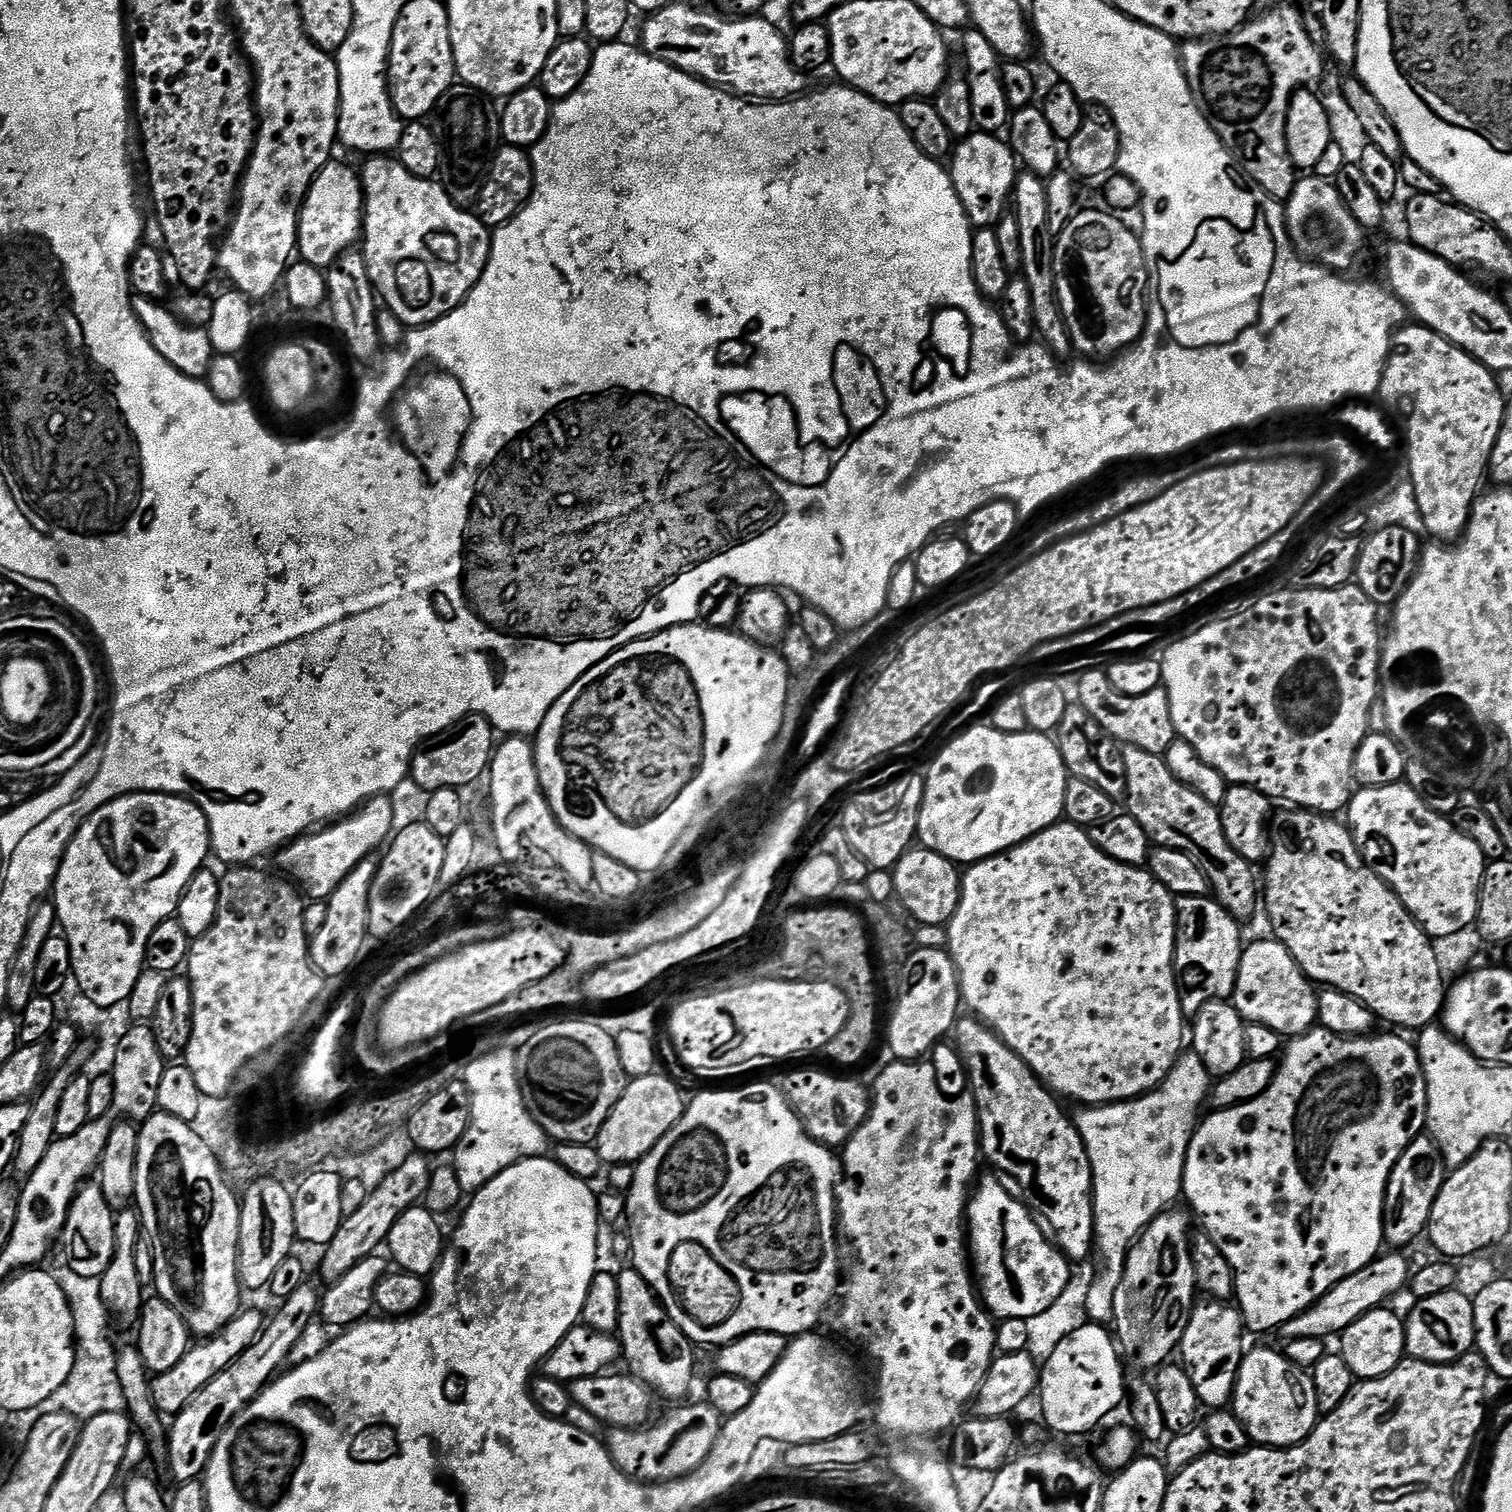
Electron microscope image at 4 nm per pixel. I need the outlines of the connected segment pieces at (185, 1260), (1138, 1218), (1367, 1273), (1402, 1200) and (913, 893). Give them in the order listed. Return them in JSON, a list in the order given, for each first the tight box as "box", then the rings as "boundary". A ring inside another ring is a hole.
[{"box":[134,1110,242,1338],"boundary":[[[157,1110],[139,1125],[138,1131],[140,1137],[136,1155],[134,1208],[142,1221],[147,1239],[148,1236],[152,1239],[152,1276],[156,1279],[155,1295],[170,1306],[174,1306],[178,1314],[182,1314],[193,1337],[211,1338],[223,1331],[242,1308],[240,1304],[242,1277],[238,1267],[240,1252],[242,1253],[241,1201],[232,1193],[233,1185],[226,1179],[221,1157],[214,1150],[216,1148],[196,1134],[191,1123],[180,1121],[169,1113]]]},{"box":[1074,1050,1210,1318],"boundary":[[[1191,1050],[1181,1051],[1176,1065],[1170,1074],[1157,1088],[1132,1100],[1119,1100],[1116,1104],[1098,1104],[1084,1106],[1074,1116],[1074,1123],[1080,1131],[1082,1142],[1086,1146],[1086,1154],[1090,1158],[1092,1171],[1092,1217],[1096,1234],[1094,1237],[1094,1265],[1096,1277],[1090,1285],[1085,1302],[1085,1314],[1088,1318],[1106,1318],[1112,1316],[1114,1310],[1114,1294],[1118,1294],[1118,1286],[1122,1282],[1122,1274],[1128,1249],[1139,1240],[1145,1228],[1164,1212],[1173,1207],[1172,1204],[1182,1196],[1184,1187],[1184,1167],[1186,1154],[1196,1132],[1196,1125],[1202,1119],[1200,1107],[1206,1104],[1210,1096],[1210,1077],[1202,1058]]]},{"box":[1278,1254,1410,1341],"boundary":[[[1381,1254],[1367,1264],[1358,1274],[1350,1274],[1350,1278],[1342,1278],[1338,1286],[1334,1286],[1328,1293],[1322,1297],[1316,1304],[1312,1304],[1290,1322],[1286,1322],[1278,1330],[1279,1335],[1284,1335],[1285,1341],[1297,1340],[1298,1338],[1318,1338],[1324,1340],[1333,1336],[1339,1337],[1350,1325],[1358,1322],[1362,1314],[1370,1310],[1379,1308],[1389,1303],[1391,1296],[1396,1296],[1400,1291],[1405,1291],[1406,1285],[1410,1280],[1410,1267],[1404,1254],[1392,1254],[1396,1256],[1387,1256]]]},{"box":[1384,1134,1446,1250],"boundary":[[[1421,1134],[1412,1140],[1410,1146],[1402,1154],[1402,1158],[1398,1158],[1388,1179],[1388,1189],[1384,1199],[1384,1238],[1389,1245],[1392,1243],[1396,1247],[1393,1249],[1404,1250],[1407,1244],[1412,1244],[1419,1236],[1421,1239],[1425,1235],[1430,1210],[1434,1206],[1434,1198],[1438,1198],[1438,1190],[1442,1190],[1445,1175],[1446,1169],[1442,1154],[1435,1142],[1432,1141],[1431,1136],[1427,1134]]]},{"box":[892,846,961,926],"boundary":[[[920,846],[909,849],[892,872],[897,899],[922,924],[944,926],[952,919],[961,896],[961,873],[957,865],[935,851]]]}]

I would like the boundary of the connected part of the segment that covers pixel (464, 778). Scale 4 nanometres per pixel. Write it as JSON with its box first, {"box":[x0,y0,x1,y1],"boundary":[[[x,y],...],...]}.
{"box":[410,714,494,794],"boundary":[[[469,714],[450,726],[445,732],[439,732],[425,740],[412,755],[410,769],[411,783],[416,783],[424,791],[431,794],[443,788],[464,790],[467,784],[472,784],[480,775],[489,771],[494,753],[494,729],[485,716]]]}

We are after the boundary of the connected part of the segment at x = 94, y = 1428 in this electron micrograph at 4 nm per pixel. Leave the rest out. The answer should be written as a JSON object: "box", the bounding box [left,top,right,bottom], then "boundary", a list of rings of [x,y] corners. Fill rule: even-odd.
{"box":[55,1411,134,1495],"boundary":[[[125,1411],[104,1412],[85,1421],[79,1431],[74,1451],[71,1452],[66,1470],[55,1484],[56,1492],[62,1494],[103,1494],[107,1495],[117,1474],[121,1471],[121,1460],[134,1430]]]}

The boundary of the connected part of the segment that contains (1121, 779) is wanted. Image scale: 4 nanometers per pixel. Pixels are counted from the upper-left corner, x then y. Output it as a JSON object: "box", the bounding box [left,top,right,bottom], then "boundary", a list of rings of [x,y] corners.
{"box":[1054,703,1127,802],"boundary":[[[1069,703],[1060,727],[1054,733],[1054,739],[1060,748],[1066,768],[1075,779],[1085,780],[1094,786],[1098,786],[1098,790],[1102,790],[1102,794],[1106,794],[1111,800],[1120,802],[1127,797],[1126,762],[1121,745],[1113,740],[1110,734],[1106,734],[1106,730],[1102,730],[1102,726],[1098,726],[1098,722],[1094,722],[1094,718],[1090,718],[1090,714],[1086,714],[1086,710],[1080,707],[1079,703]]]}

